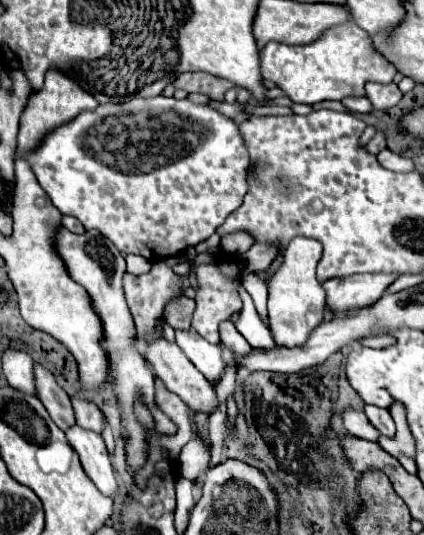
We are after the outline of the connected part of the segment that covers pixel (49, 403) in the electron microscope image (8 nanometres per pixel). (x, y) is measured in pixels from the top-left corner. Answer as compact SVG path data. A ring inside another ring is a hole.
M34 364L34 386L38 390L40 402L58 428L66 430L76 424L74 410L70 410L68 394L58 386L54 374L50 374L50 370L46 370L42 364Z

